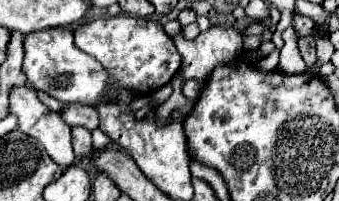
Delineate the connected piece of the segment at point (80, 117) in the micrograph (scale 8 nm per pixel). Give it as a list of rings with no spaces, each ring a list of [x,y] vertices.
[[[69,104],[61,116],[69,126],[85,126],[89,130],[95,130],[99,126],[97,110],[89,108],[89,106],[83,106],[83,104],[81,106]]]

